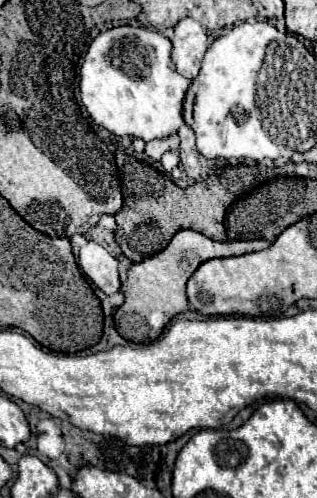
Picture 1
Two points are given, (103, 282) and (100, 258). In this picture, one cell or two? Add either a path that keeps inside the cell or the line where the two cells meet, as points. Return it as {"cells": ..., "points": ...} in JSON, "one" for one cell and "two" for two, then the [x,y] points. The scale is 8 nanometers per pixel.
{"cells":"one","points":[[95,270]]}

